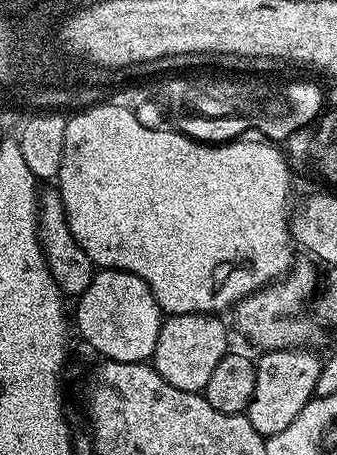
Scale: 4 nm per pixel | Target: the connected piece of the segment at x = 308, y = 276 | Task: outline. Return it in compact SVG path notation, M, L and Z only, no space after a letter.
M293 264L280 280L273 281L271 285L265 285L263 289L244 297L234 306L235 328L243 333L253 346L264 351L289 348L291 341L288 340L296 333L295 327L292 326L292 317L298 316L303 309L306 309L318 289L315 269L317 266L312 265Z

